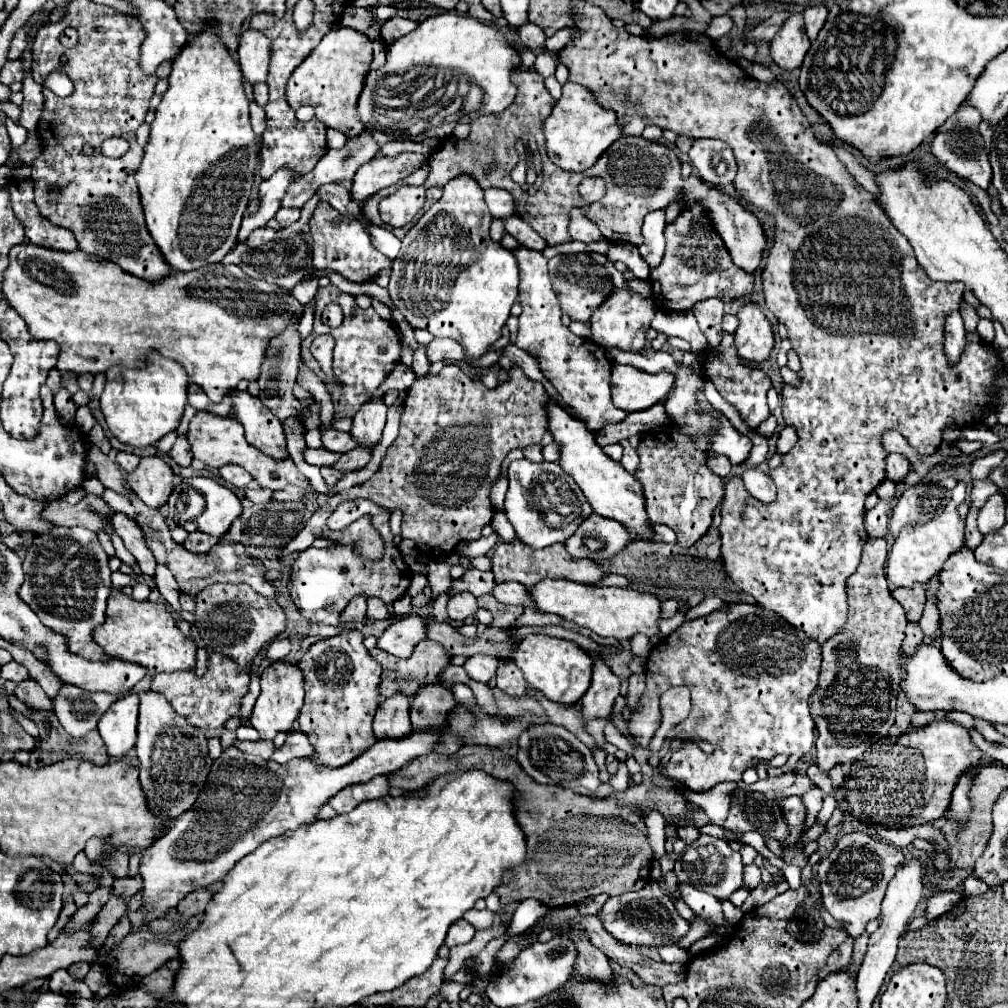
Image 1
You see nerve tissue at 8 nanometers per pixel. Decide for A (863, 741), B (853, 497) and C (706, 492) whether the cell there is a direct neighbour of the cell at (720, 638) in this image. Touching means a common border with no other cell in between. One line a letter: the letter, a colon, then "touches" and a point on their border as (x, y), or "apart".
A: touches (811, 694)
B: touches (800, 630)
C: apart

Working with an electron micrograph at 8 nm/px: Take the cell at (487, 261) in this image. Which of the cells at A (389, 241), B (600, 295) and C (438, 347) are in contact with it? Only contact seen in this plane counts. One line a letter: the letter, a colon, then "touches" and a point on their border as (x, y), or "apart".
A: touches (398, 251)
B: apart
C: touches (453, 339)

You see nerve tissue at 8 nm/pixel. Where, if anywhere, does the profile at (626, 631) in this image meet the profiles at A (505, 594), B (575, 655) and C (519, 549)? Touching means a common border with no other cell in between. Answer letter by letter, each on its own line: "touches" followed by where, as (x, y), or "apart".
A: touches (533, 599)
B: apart
C: touches (562, 577)

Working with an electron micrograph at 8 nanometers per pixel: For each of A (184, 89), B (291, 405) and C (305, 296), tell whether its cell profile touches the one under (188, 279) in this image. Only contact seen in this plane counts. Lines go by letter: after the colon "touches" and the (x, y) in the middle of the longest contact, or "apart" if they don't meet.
A: touches (197, 268)
B: touches (270, 342)
C: touches (295, 298)

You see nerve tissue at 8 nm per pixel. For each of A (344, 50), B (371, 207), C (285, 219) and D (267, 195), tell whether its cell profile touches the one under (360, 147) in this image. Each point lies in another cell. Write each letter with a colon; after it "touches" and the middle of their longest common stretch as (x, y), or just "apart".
A: touches (355, 135)
B: apart
C: touches (291, 207)
D: touches (288, 189)

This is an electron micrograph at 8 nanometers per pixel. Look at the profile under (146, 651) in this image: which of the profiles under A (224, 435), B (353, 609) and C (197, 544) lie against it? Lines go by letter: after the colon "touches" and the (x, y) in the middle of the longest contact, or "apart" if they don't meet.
A: apart
B: apart
C: apart

